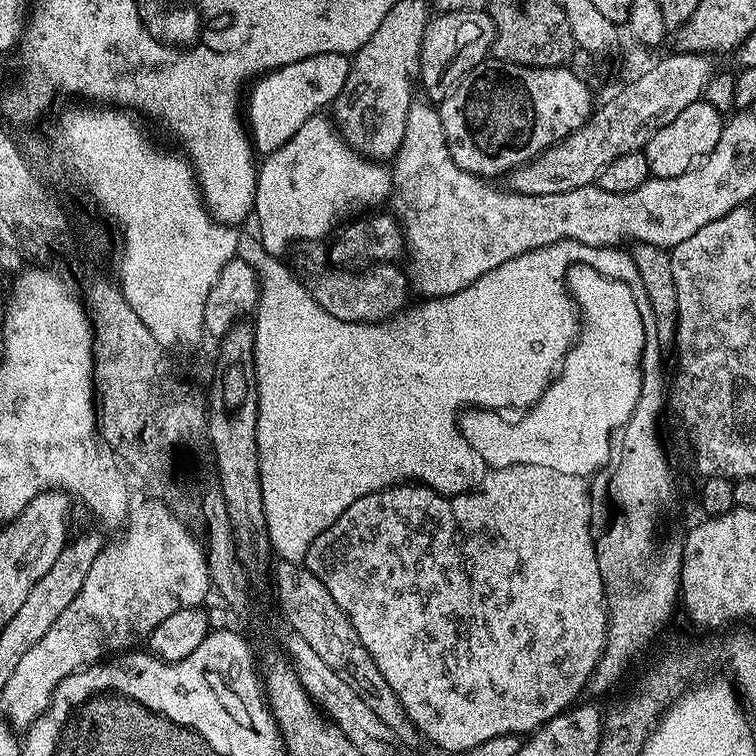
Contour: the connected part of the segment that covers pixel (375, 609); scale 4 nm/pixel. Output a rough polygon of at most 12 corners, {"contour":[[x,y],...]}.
{"contour":[[572,475],[358,498],[303,565],[425,741],[531,734],[604,616]]}

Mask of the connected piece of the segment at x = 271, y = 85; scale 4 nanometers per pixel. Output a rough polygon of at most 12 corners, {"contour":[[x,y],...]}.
{"contour":[[322,53],[260,76],[246,129],[278,150],[346,86],[349,57]]}

